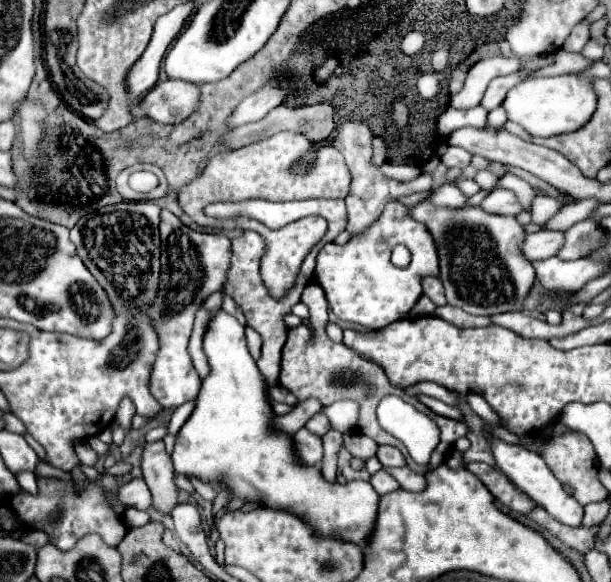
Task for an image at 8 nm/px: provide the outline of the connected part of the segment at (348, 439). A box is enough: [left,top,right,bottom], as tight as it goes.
[343,433,377,461]

